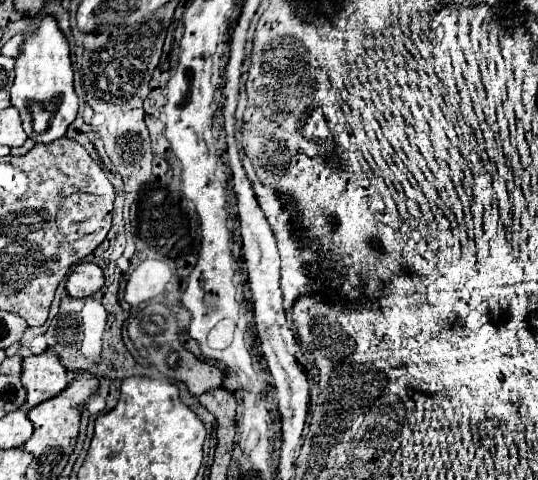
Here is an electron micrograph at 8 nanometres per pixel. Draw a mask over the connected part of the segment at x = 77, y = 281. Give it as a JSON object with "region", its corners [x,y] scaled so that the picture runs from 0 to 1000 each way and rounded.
{"region":[[[151,546],[125,583],[125,608],[136,621],[165,621],[188,596],[191,596],[191,563],[169,546]]]}

